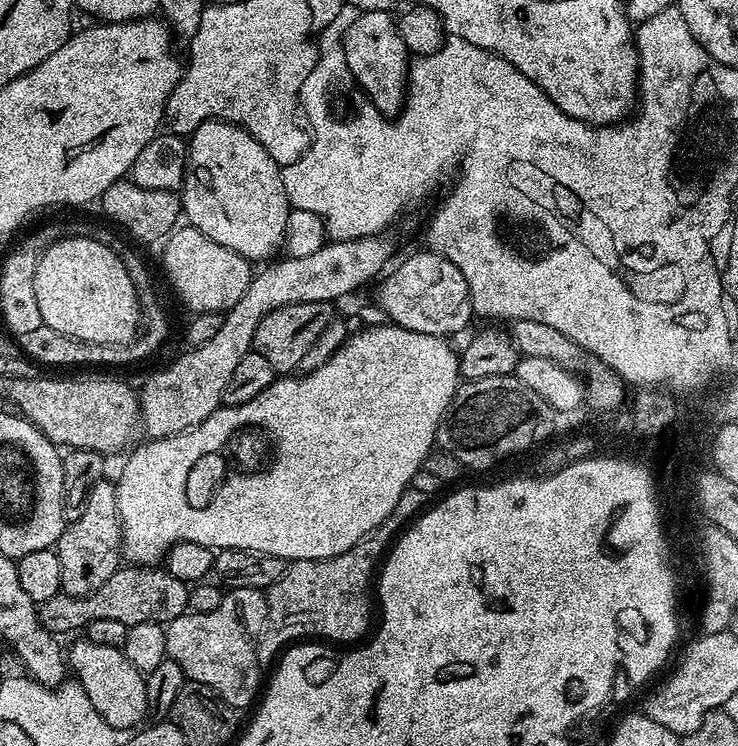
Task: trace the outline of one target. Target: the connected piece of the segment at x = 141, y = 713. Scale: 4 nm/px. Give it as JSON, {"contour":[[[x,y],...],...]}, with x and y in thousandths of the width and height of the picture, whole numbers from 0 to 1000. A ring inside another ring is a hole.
{"contour":[[[118,855],[103,857],[108,858],[99,861],[98,870],[91,870],[89,890],[96,905],[98,901],[103,905],[102,916],[117,925],[117,936],[122,936],[127,952],[133,952],[152,976],[179,979],[194,972],[195,960],[202,958],[196,902],[186,898],[161,869],[133,866],[133,861],[122,861]]]}

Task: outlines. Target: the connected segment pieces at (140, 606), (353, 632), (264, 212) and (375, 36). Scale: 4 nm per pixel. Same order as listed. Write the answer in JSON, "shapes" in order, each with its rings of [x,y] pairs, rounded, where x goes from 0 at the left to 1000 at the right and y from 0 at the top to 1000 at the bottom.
{"shapes":[[[[164,759],[133,786],[133,791],[127,791],[127,796],[96,799],[84,791],[73,796],[68,807],[53,811],[51,819],[60,843],[72,850],[103,847],[107,842],[108,846],[118,845],[122,834],[134,834],[137,828],[150,828],[153,834],[175,839],[198,834],[222,839],[256,819],[255,791],[256,784],[224,767],[221,760]]],[[[553,653],[545,668],[539,668],[539,678],[534,678],[534,684],[516,700],[515,706],[503,718],[485,725],[474,737],[440,751],[394,752],[386,760],[382,775],[377,775],[377,780],[371,780],[360,794],[363,835],[351,854],[347,871],[354,891],[367,891],[381,870],[413,855],[461,861],[455,858],[486,859],[497,854],[507,836],[507,799],[504,804],[499,795],[507,788],[507,768],[533,723],[531,713],[546,714],[550,704],[570,690],[575,674],[577,676],[577,666],[573,661]]],[[[280,161],[274,164],[274,169],[268,169],[268,174],[263,174],[257,186],[253,189],[253,227],[248,235],[247,248],[247,284],[252,291],[253,299],[259,304],[267,306],[274,314],[279,314],[279,319],[285,319],[290,324],[295,324],[295,330],[306,330],[312,335],[317,335],[322,340],[328,340],[339,351],[347,349],[358,349],[363,351],[375,342],[374,336],[381,336],[385,315],[390,312],[390,287],[393,275],[390,272],[390,261],[385,253],[385,237],[382,225],[374,220],[371,212],[362,205],[350,189],[332,172],[325,172],[321,166],[308,166],[305,161]]],[[[489,16],[488,23],[465,48],[463,86],[477,95],[505,145],[531,158],[550,133],[556,71],[538,43],[538,28],[524,16]]]]}

